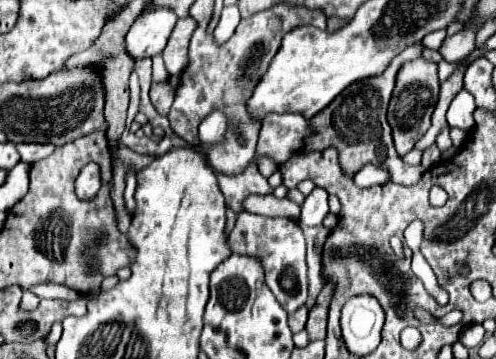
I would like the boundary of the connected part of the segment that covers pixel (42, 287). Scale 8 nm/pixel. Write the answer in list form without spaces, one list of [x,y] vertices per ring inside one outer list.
[[[47,282],[47,284],[39,284],[33,286],[31,292],[35,292],[39,298],[61,298],[61,300],[79,300],[79,292],[67,288],[67,286],[59,286],[55,282]]]

